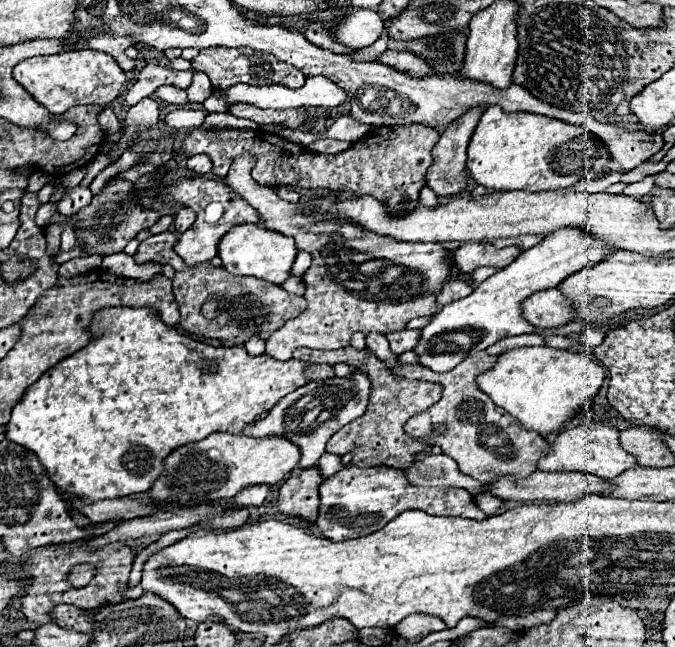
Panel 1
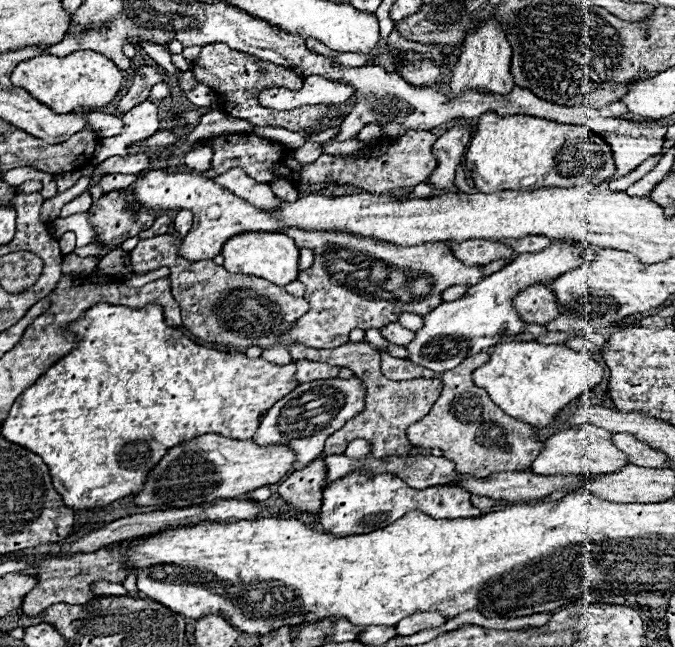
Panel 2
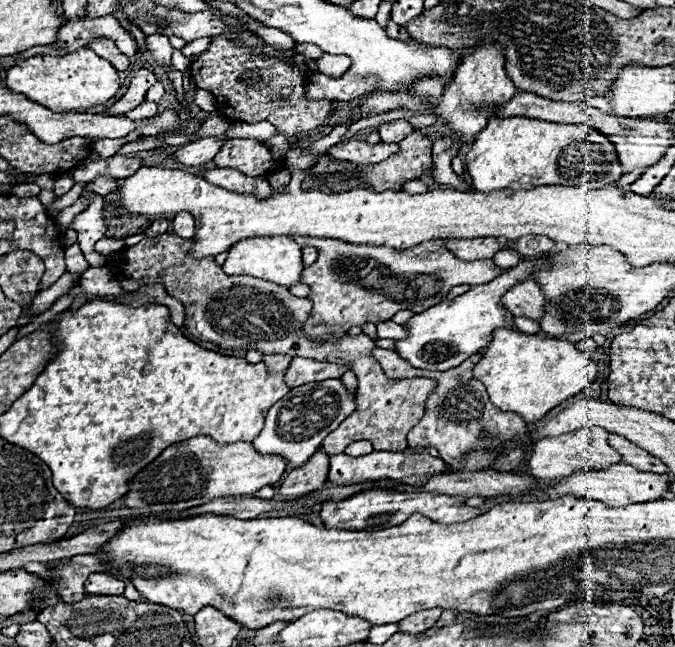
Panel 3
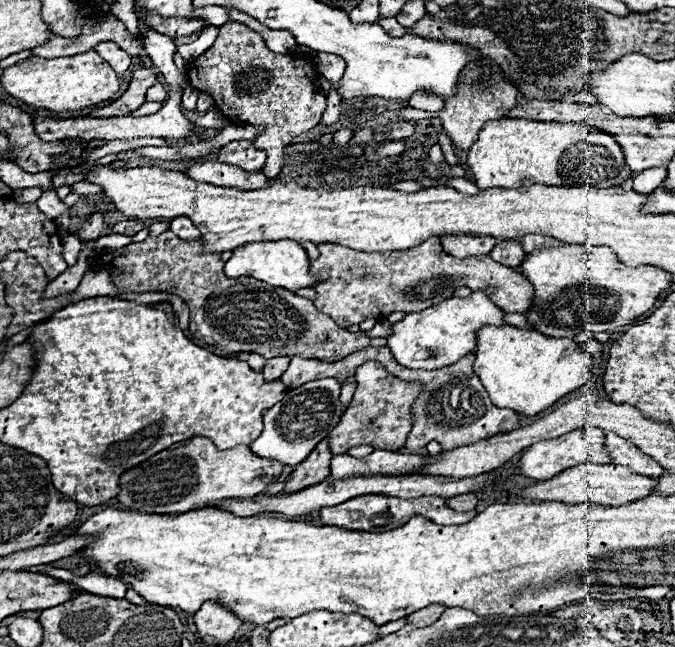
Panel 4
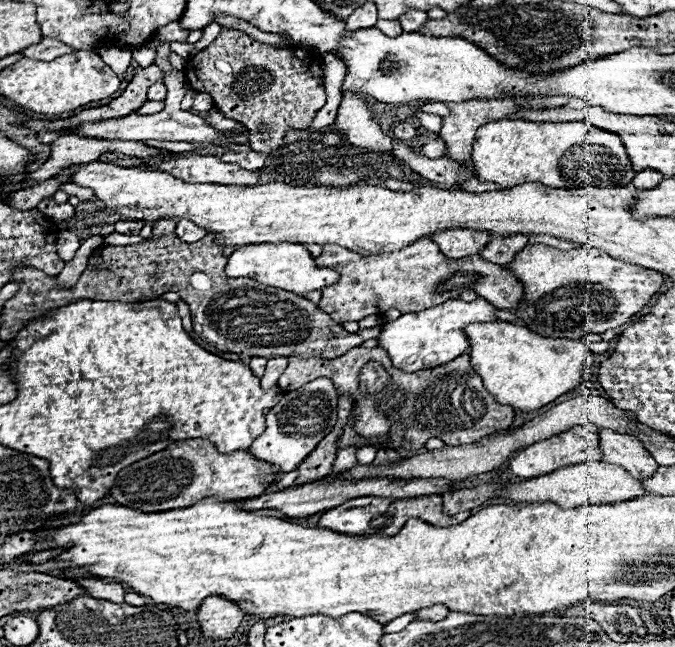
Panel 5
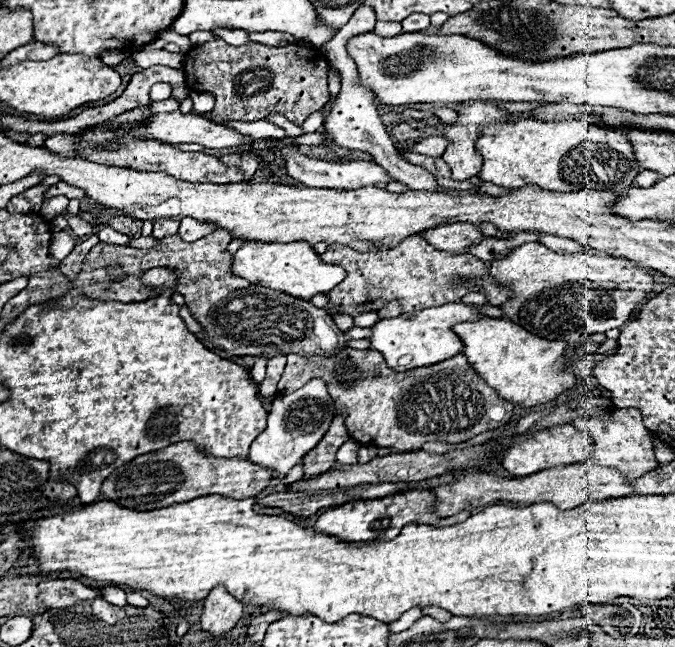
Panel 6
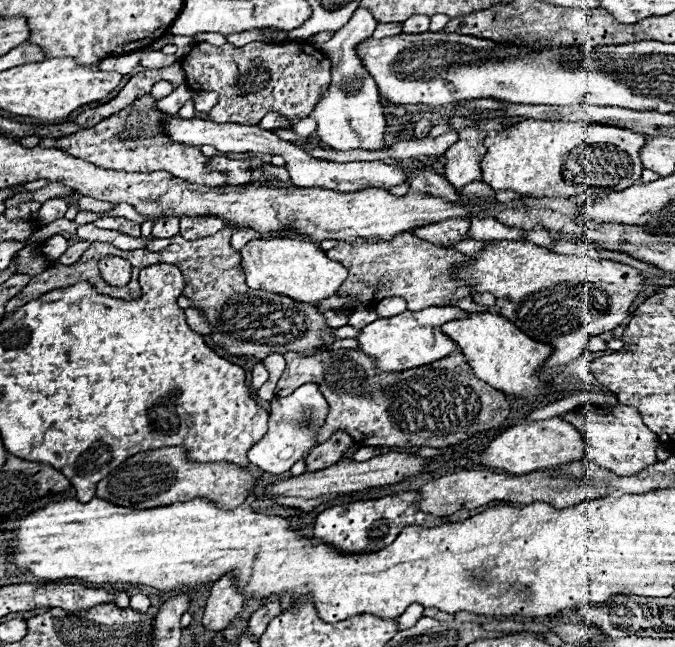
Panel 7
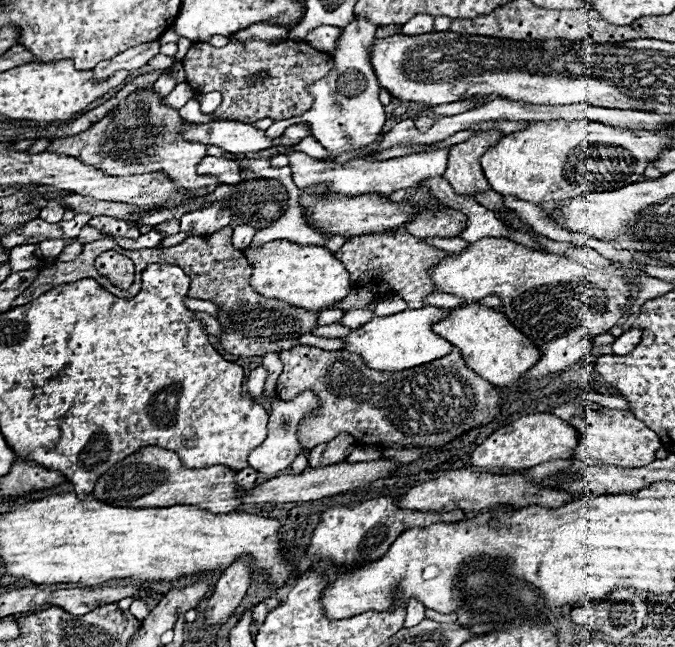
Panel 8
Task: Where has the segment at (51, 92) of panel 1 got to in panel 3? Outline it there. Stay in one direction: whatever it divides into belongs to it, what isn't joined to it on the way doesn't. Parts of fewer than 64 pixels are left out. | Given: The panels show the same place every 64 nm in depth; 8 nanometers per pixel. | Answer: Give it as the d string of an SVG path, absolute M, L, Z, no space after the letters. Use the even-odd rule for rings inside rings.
M82 48L80 52L66 56L32 56L28 60L18 60L6 72L6 86L36 104L64 114L104 104L120 90L122 84L116 68L108 60L102 60L90 48Z

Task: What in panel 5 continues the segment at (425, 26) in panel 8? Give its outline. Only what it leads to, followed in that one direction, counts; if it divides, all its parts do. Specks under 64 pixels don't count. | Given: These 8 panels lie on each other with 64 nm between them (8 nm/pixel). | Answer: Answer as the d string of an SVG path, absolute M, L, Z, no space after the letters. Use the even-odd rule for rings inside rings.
M408 10L408 12L402 16L400 24L402 24L404 32L418 32L418 28L420 28L422 24L426 24L426 20L428 20L426 12L422 12L422 10Z

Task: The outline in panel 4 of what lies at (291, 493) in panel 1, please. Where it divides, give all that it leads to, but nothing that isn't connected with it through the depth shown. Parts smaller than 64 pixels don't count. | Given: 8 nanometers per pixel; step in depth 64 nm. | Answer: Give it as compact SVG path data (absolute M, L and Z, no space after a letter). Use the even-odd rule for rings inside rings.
M326 438L318 444L318 448L314 448L314 452L302 464L298 464L298 468L294 468L292 478L284 488L284 492L286 494L298 492L302 488L326 480L330 476L330 460L332 460L332 452L328 448L328 438Z

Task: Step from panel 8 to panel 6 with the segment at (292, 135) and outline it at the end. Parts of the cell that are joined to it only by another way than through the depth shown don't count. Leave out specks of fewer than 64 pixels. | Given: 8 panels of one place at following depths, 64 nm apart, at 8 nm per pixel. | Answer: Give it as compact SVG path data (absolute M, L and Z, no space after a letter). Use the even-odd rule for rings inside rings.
M314 112L312 116L308 116L304 122L302 122L302 132L318 132L322 128L322 122L324 122L324 116L320 112Z

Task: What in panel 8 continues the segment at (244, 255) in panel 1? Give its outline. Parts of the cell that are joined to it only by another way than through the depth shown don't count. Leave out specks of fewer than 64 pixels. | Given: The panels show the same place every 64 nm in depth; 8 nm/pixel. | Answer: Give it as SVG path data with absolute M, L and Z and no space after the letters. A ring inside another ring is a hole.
M274 240L260 250L244 250L250 266L254 268L250 284L266 298L284 300L290 306L306 308L310 312L332 310L344 296L352 292L350 274L340 260L322 246L302 246L288 240Z

